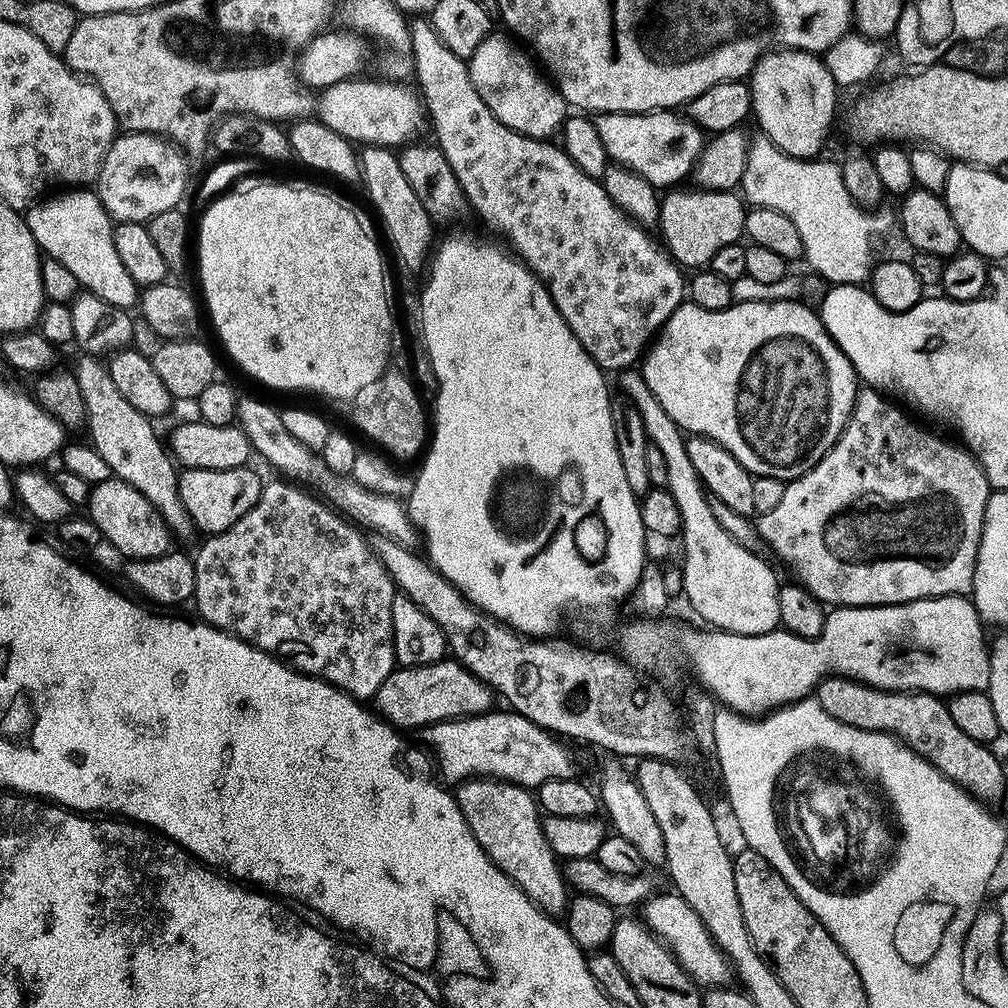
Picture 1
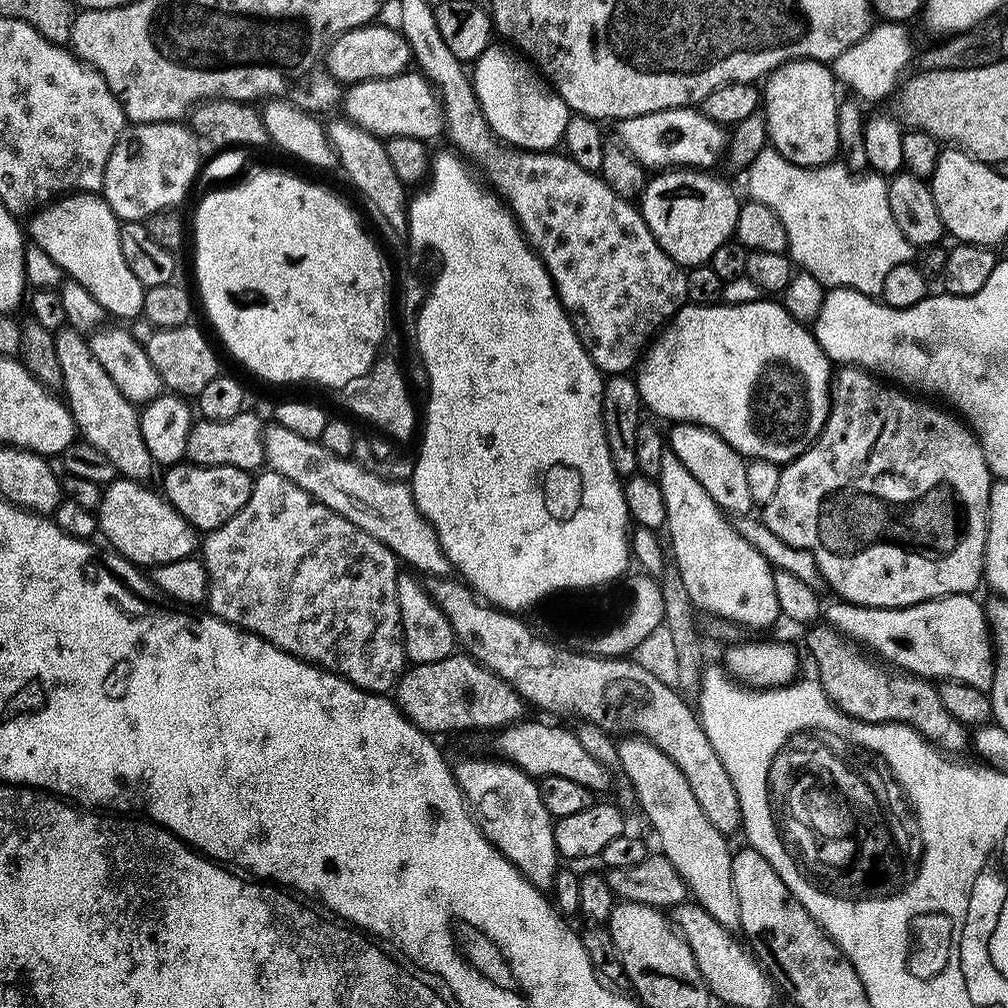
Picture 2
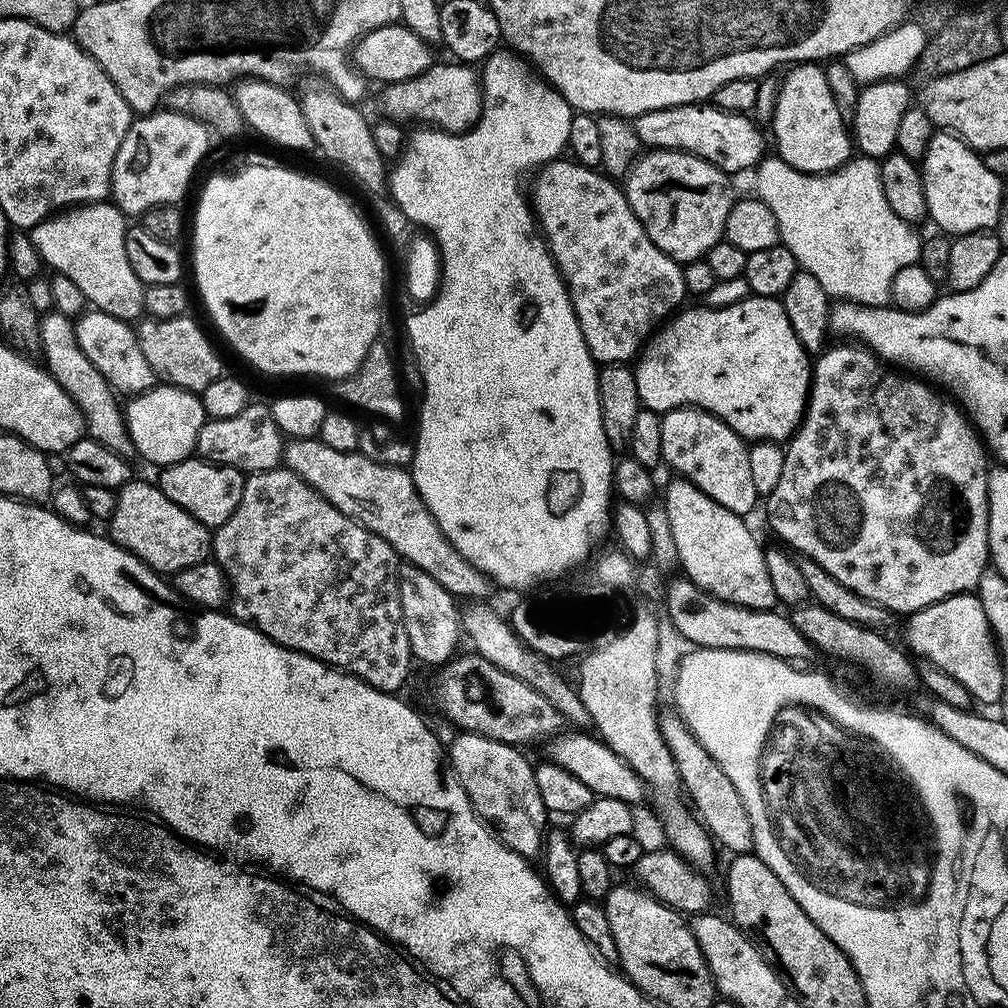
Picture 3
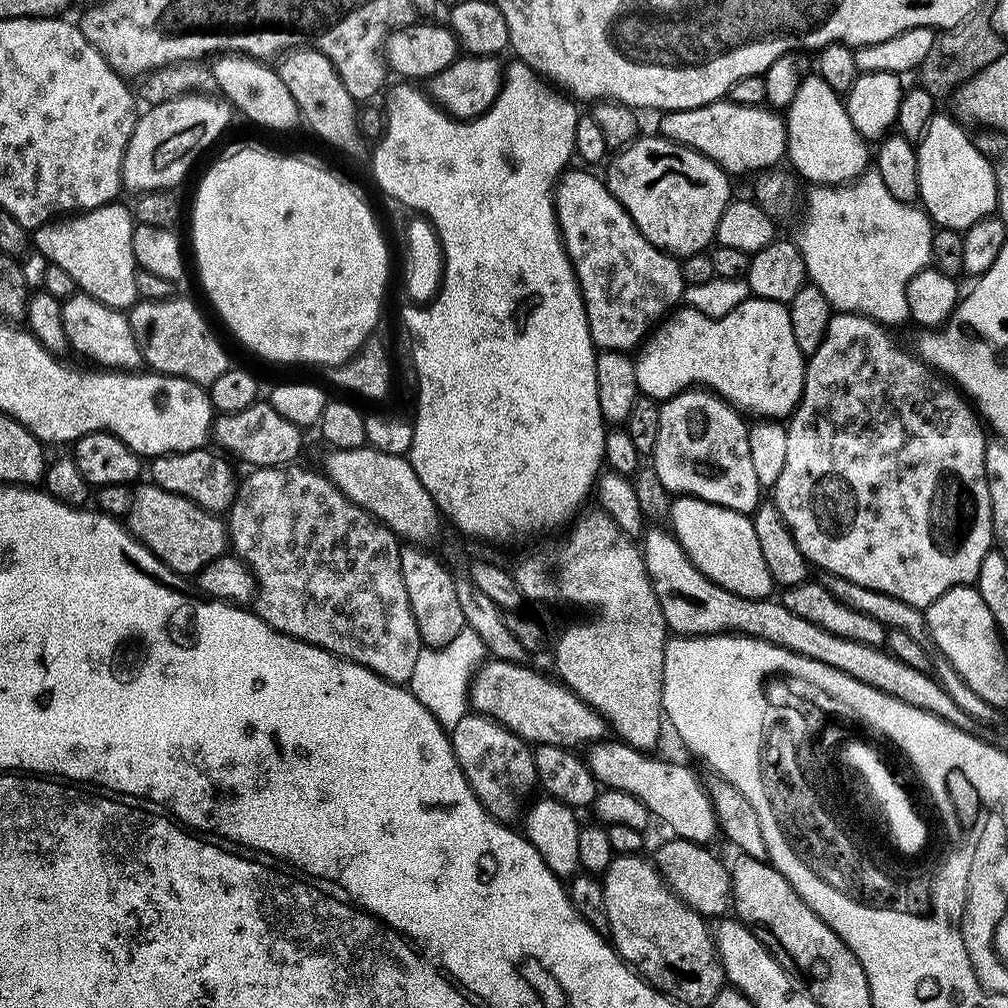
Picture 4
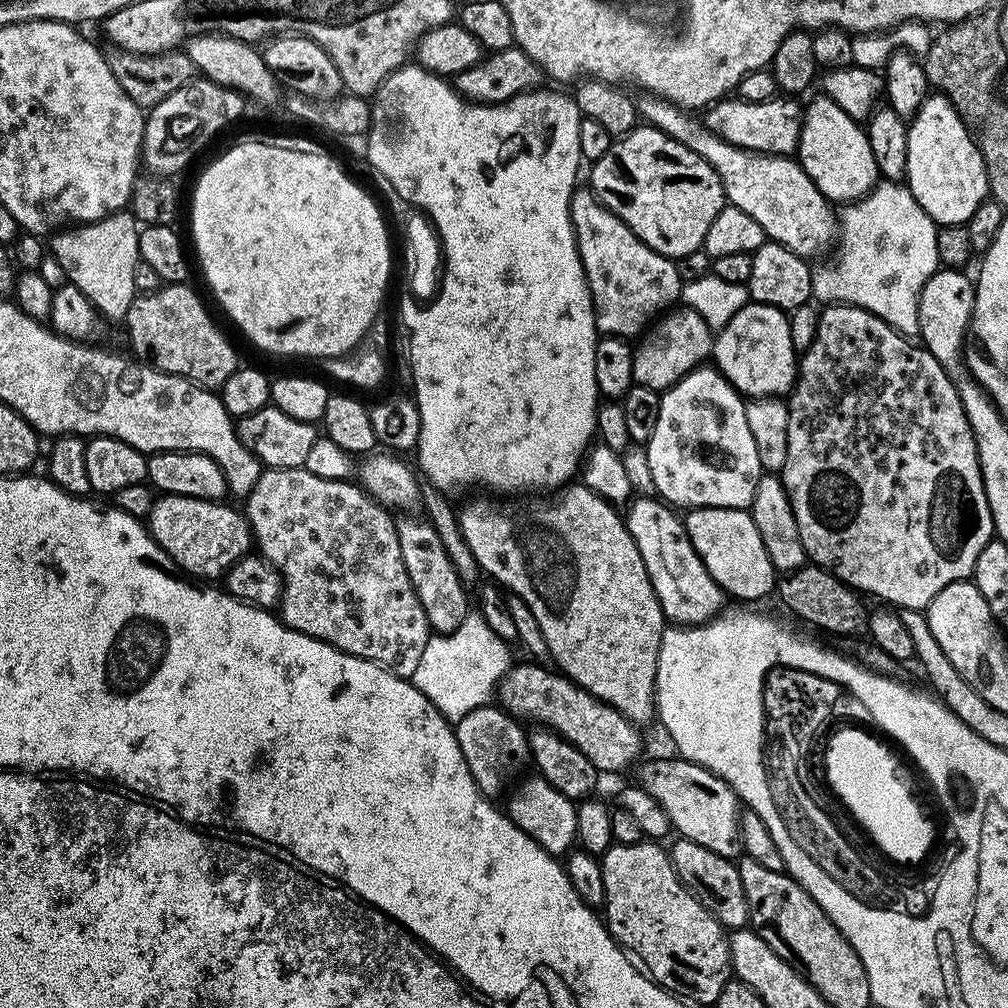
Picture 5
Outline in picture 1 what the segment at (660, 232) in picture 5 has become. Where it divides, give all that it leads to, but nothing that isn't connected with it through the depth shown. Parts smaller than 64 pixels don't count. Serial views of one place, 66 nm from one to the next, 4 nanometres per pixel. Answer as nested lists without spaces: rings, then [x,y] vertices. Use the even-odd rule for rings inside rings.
[[[680,190],[669,191],[661,199],[658,232],[664,235],[663,243],[677,264],[685,269],[700,270],[711,265],[714,254],[718,254],[722,246],[735,244],[744,236],[746,204],[735,191],[676,191]]]

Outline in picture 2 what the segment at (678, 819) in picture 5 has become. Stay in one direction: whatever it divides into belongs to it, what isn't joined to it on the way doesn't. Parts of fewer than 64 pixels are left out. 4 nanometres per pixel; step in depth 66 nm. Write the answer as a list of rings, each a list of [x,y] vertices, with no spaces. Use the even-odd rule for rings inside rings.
[[[521,719],[497,731],[496,748],[501,757],[514,767],[521,768],[526,775],[533,778],[542,776],[561,776],[578,782],[578,786],[586,786],[593,794],[604,792],[612,784],[613,773],[593,757],[578,742],[575,731],[571,727],[559,728],[556,724],[543,724],[540,720]]]

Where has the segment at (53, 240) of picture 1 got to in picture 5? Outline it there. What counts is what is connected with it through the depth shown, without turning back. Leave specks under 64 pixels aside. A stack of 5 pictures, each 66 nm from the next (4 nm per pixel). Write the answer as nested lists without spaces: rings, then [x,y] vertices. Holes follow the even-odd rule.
[[[121,210],[95,220],[93,224],[81,224],[61,231],[55,237],[56,245],[50,248],[50,252],[62,266],[65,277],[86,294],[101,317],[108,319],[109,316],[120,322],[138,295],[134,286],[134,266],[142,263],[139,237],[136,217],[131,211]]]

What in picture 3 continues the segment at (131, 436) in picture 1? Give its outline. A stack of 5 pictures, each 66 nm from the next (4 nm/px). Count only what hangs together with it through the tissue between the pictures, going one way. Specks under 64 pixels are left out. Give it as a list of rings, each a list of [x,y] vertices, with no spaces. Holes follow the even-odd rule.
[[[55,310],[41,315],[39,355],[44,356],[43,367],[48,369],[58,386],[62,386],[62,390],[66,390],[66,394],[70,394],[72,401],[80,408],[80,413],[84,415],[87,435],[102,442],[104,446],[110,446],[120,456],[131,457],[134,449],[124,421],[121,401],[116,401],[117,393],[106,382],[106,378],[98,374],[98,366],[94,366],[94,362],[90,362],[90,358],[82,354],[73,317]]]

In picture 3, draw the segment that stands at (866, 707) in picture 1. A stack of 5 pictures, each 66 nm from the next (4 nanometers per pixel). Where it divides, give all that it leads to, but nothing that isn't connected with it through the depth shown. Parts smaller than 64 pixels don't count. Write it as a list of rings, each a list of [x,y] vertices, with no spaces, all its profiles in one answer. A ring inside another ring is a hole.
[[[805,602],[793,607],[790,612],[794,626],[818,651],[828,656],[837,656],[840,660],[853,660],[861,664],[872,676],[877,676],[884,684],[893,684],[896,688],[908,688],[918,680],[918,668],[913,657],[903,647],[895,648],[887,640],[883,631],[867,628],[858,622],[850,622],[846,618],[838,618],[834,610],[826,610],[815,602]]]

